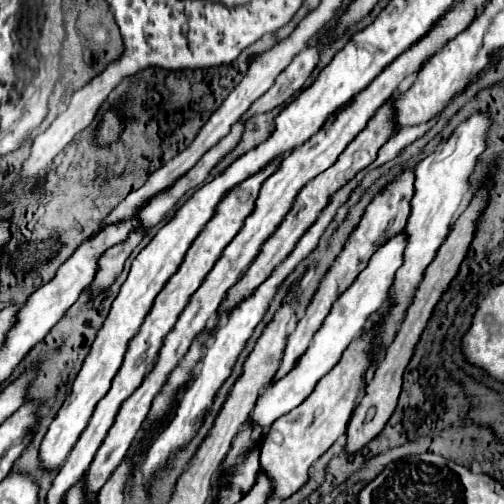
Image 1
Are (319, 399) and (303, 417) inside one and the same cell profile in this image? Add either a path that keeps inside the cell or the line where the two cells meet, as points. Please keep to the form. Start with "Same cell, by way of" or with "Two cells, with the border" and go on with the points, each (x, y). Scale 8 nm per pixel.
Same cell, by way of (309, 410)

